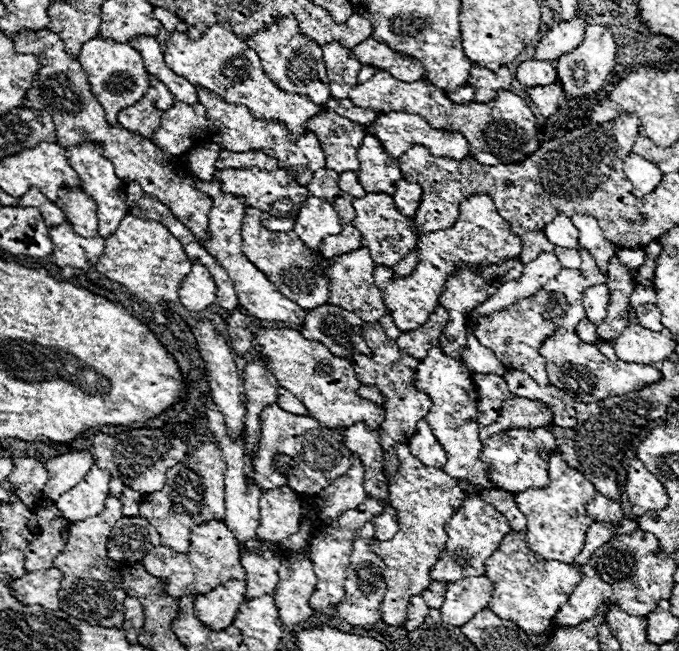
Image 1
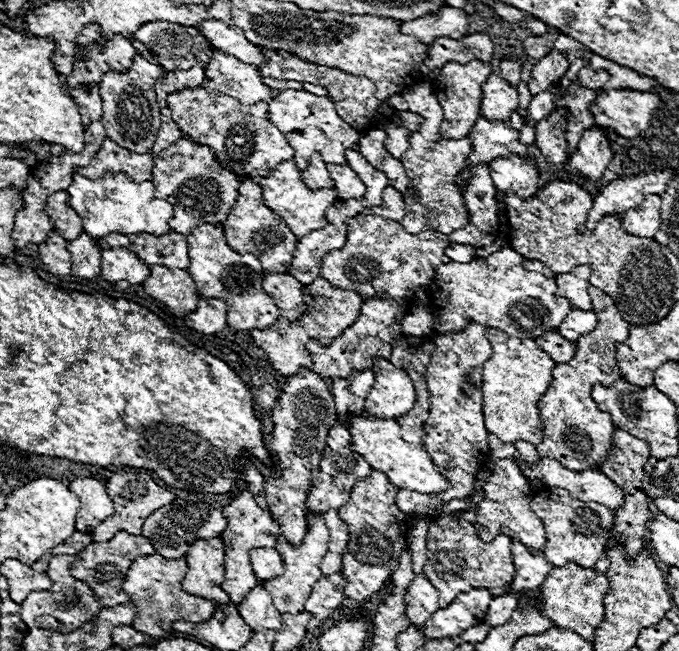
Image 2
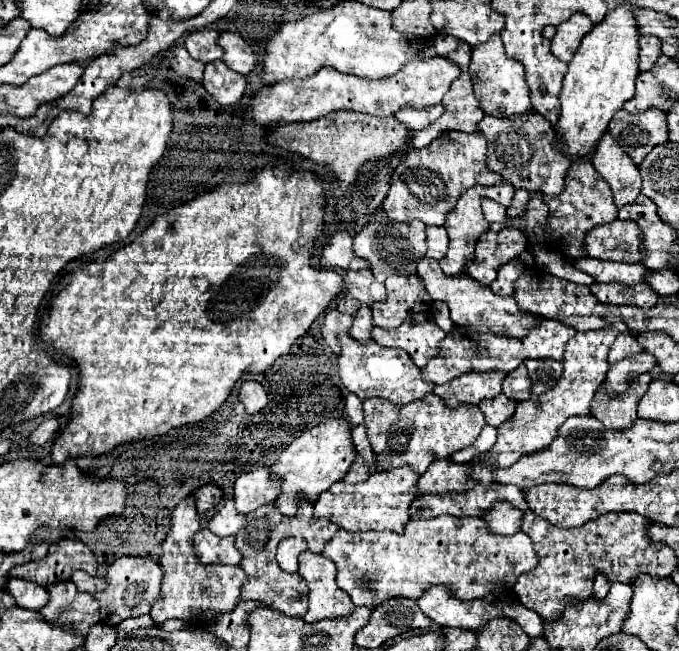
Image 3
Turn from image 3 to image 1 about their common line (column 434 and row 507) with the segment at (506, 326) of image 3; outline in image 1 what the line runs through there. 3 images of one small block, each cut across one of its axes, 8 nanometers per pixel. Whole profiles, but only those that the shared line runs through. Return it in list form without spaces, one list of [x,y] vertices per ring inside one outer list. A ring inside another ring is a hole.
[[[288,486],[266,490],[260,496],[260,526],[258,538],[280,544],[300,528],[300,500]]]

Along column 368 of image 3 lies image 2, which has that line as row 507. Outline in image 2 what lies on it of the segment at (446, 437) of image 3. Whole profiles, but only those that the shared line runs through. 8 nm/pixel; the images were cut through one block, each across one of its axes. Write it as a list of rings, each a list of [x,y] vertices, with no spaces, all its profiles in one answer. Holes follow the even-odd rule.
[[[470,322],[458,334],[434,332],[430,338],[436,348],[424,374],[430,392],[430,420],[424,426],[430,442],[424,442],[424,450],[432,458],[436,470],[440,470],[440,474],[448,478],[450,488],[446,492],[434,494],[434,498],[400,488],[396,494],[396,504],[404,514],[410,516],[406,518],[408,530],[420,520],[432,522],[436,518],[436,512],[440,508],[430,508],[430,504],[442,506],[444,502],[468,496],[474,490],[476,472],[488,462],[488,430],[484,426],[482,414],[482,368],[484,362],[492,356],[492,346],[484,338],[484,326]]]

